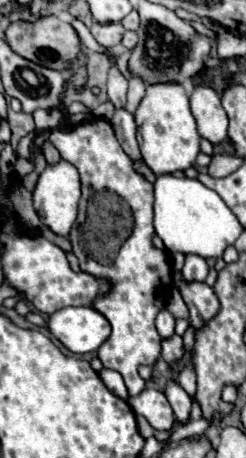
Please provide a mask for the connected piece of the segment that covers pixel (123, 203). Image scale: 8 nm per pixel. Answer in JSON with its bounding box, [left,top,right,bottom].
[50,118,172,396]

